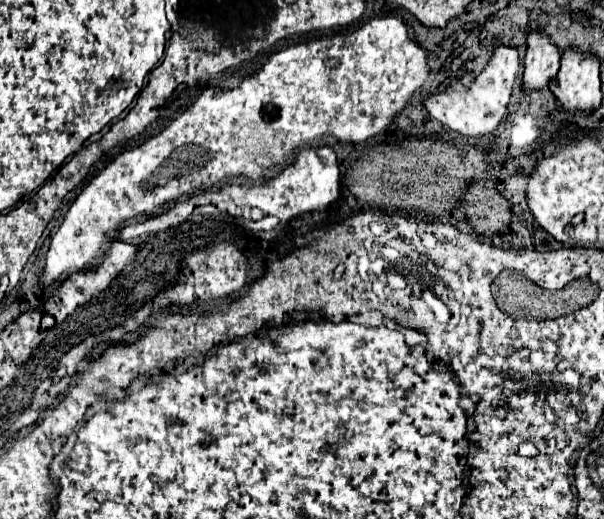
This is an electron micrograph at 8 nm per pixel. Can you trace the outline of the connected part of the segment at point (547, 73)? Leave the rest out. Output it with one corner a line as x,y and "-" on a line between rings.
528,32
524,56
524,88
546,88
560,68
560,48
546,32

